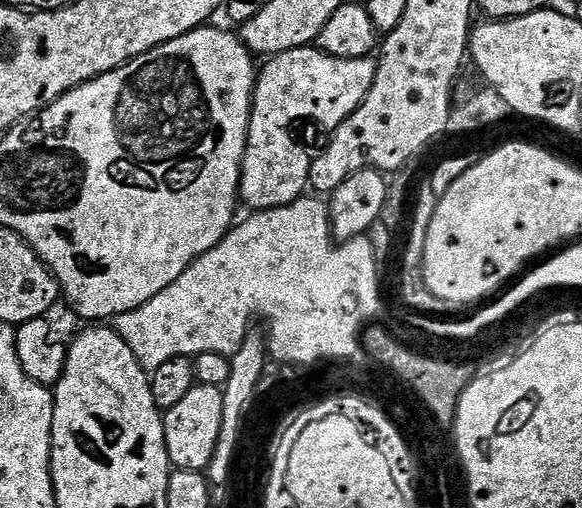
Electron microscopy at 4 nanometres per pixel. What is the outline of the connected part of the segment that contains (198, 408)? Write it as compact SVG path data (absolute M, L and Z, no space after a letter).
M195 384L176 407L165 410L164 439L168 447L170 464L174 469L187 469L197 473L209 470L216 443L220 439L220 427L224 419L224 399L216 385Z

